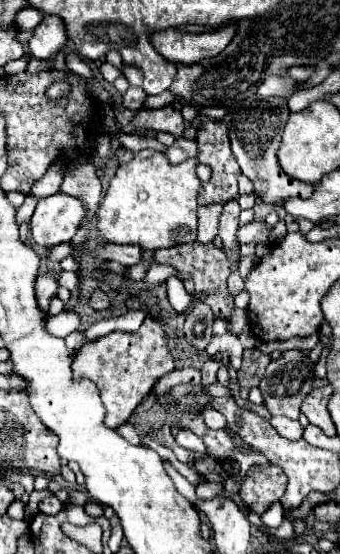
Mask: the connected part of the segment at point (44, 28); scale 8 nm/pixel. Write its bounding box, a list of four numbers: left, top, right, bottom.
[30,16,68,60]

